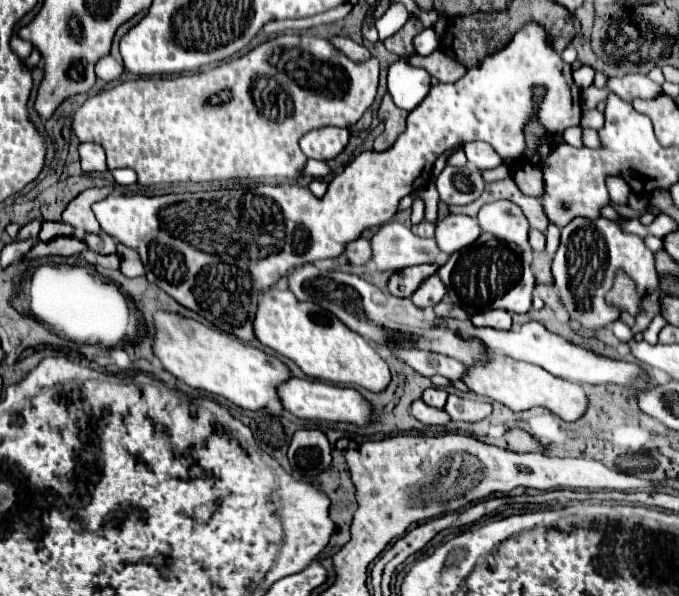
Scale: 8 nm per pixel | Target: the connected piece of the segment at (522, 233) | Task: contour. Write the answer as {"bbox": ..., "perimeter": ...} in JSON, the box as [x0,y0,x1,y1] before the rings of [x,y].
{"bbox":[479,200,529,246],"perimeter":[[[499,200],[493,204],[487,204],[479,210],[479,226],[483,232],[495,234],[499,240],[513,242],[519,246],[527,244],[527,232],[529,232],[529,222],[515,206],[513,202]]]}

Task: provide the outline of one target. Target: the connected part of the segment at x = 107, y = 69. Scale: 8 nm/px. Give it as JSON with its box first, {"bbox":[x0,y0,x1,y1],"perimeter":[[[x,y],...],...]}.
{"bbox":[95,54,123,83],"perimeter":[[[111,54],[101,58],[95,65],[95,74],[103,82],[109,83],[118,79],[123,73],[123,64],[119,64]]]}

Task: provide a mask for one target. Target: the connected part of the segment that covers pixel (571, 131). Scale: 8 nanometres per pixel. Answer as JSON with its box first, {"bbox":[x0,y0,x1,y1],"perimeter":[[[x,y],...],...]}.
{"bbox":[563,126,583,148],"perimeter":[[[577,126],[577,128],[567,128],[567,130],[563,132],[563,140],[565,140],[567,144],[571,144],[571,146],[581,148],[581,146],[583,146],[583,142],[581,142],[581,128],[579,128],[579,126]]]}

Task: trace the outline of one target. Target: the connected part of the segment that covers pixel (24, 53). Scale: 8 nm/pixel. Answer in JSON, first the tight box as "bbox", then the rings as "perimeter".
{"bbox":[11,36,33,58],"perimeter":[[[13,36],[13,38],[11,38],[11,48],[13,48],[15,54],[19,54],[21,58],[29,58],[29,54],[33,52],[33,44],[27,42],[27,40],[23,40],[23,38],[19,38],[19,36]]]}

